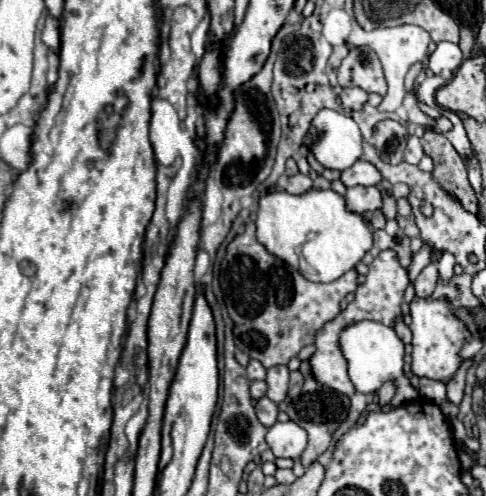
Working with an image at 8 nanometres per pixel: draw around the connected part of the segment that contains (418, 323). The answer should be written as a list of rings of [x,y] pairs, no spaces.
[[[414,298],[410,302],[410,314],[412,314],[412,374],[416,376],[426,376],[430,380],[440,380],[440,382],[448,382],[454,372],[460,366],[460,358],[458,352],[462,348],[462,344],[470,338],[470,332],[466,330],[466,326],[452,314],[450,304],[446,300],[422,300],[422,298]]]

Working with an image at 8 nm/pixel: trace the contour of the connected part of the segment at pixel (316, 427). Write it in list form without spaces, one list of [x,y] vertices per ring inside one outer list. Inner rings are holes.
[[[312,376],[306,378],[304,386],[302,386],[302,394],[298,398],[292,398],[286,414],[290,416],[292,422],[296,422],[298,426],[302,426],[306,432],[308,432],[308,446],[306,450],[302,452],[302,466],[308,468],[332,442],[332,432],[338,428],[338,424],[346,418],[346,410],[350,406],[350,400],[348,396],[336,392],[336,390],[330,390],[330,388],[324,388],[322,384],[318,384]]]

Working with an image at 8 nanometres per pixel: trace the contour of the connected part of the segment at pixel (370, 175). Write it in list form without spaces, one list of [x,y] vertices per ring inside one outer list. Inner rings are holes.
[[[358,160],[354,166],[350,166],[350,168],[346,168],[342,172],[340,180],[342,180],[344,186],[358,186],[358,184],[374,186],[374,184],[378,184],[382,180],[382,176],[380,176],[380,172],[376,170],[374,164]]]

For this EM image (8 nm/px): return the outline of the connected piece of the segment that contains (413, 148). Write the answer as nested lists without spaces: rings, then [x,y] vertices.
[[[410,136],[408,148],[406,148],[406,152],[404,152],[404,160],[406,160],[408,164],[418,164],[418,162],[422,160],[422,156],[424,156],[424,152],[422,152],[422,146],[420,146],[420,138]]]

